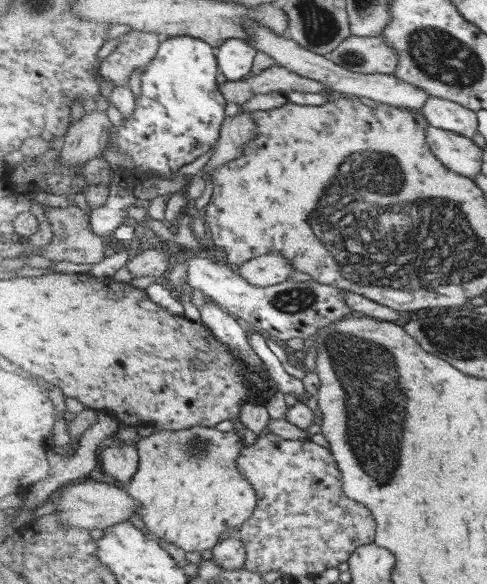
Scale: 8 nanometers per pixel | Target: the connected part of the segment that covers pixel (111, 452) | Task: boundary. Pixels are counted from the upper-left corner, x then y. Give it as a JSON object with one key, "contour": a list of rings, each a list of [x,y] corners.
{"contour":[[[118,442],[118,445],[113,444],[102,450],[100,456],[103,470],[125,486],[138,471],[140,454],[136,445],[129,446],[124,442]]]}

